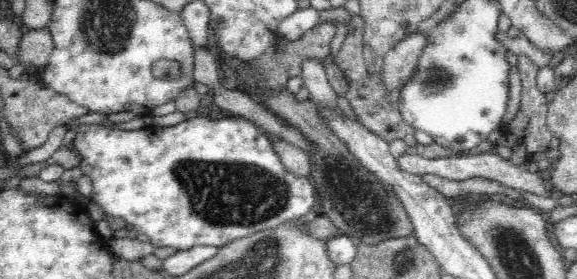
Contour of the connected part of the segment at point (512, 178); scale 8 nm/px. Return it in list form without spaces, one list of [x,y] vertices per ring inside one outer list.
[[[487,151],[478,154],[469,154],[467,152],[461,152],[461,156],[453,155],[445,158],[427,158],[419,154],[407,154],[396,158],[397,164],[401,170],[408,172],[409,174],[419,175],[422,174],[436,174],[443,178],[449,178],[449,180],[467,180],[468,178],[487,178],[487,180],[495,180],[503,186],[509,188],[515,188],[517,190],[524,190],[525,192],[531,192],[531,194],[538,194],[539,196],[552,196],[547,192],[547,185],[543,183],[543,179],[539,177],[538,173],[525,171],[520,165],[514,165],[511,160],[505,160],[501,158],[501,155],[497,152]]]

